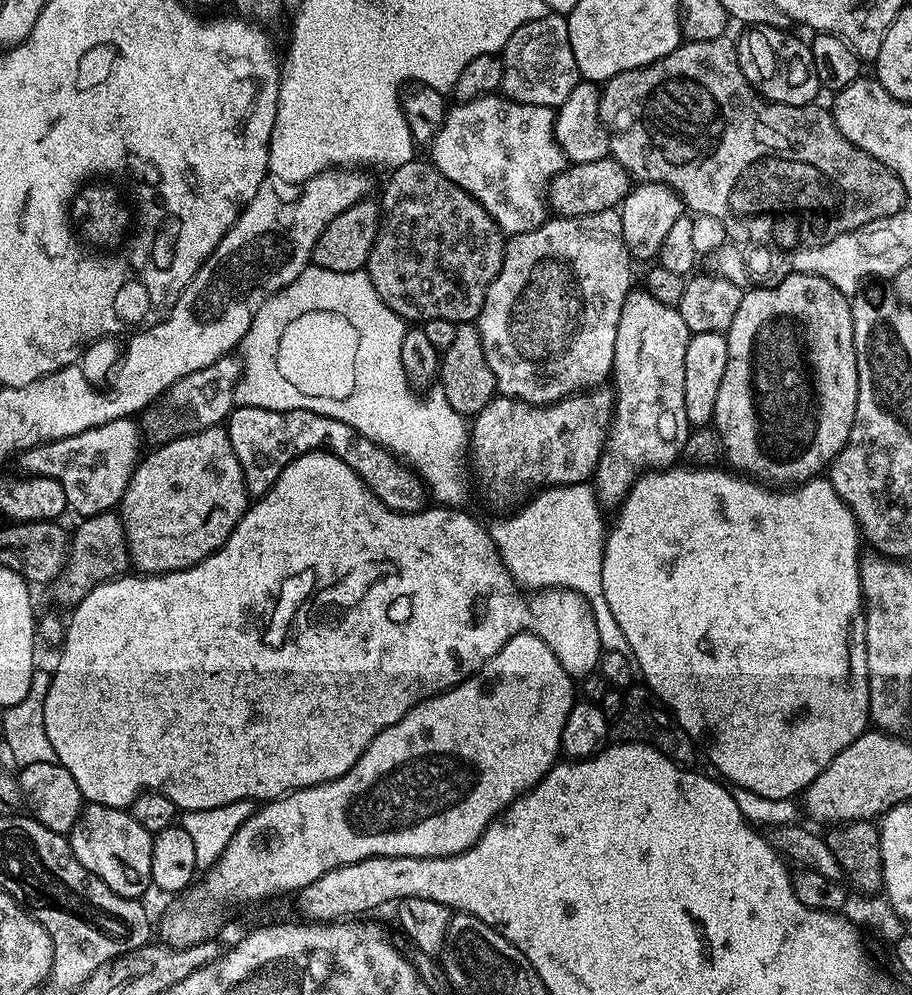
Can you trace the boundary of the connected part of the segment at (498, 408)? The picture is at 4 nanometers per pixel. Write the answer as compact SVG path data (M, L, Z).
M601 386L567 396L555 404L533 406L509 396L495 395L470 424L470 468L476 471L480 484L492 496L504 504L512 504L524 488L540 490L562 488L565 484L583 484L596 475L598 458L604 453L604 440L612 425L614 392L611 387Z

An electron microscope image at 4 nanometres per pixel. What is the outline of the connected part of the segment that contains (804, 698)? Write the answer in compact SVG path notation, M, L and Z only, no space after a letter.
M673 466L663 470L649 471L637 479L623 504L619 505L618 513L620 512L620 517L616 520L616 529L613 532L611 529L604 541L602 594L606 594L606 602L610 605L611 612L614 613L618 627L622 629L622 634L626 634L626 642L630 642L631 657L639 675L640 672L644 675L642 677L643 683L670 709L676 721L682 726L682 730L686 730L686 734L691 736L693 741L702 749L703 755L705 752L708 755L709 762L721 772L719 775L725 781L754 790L754 794L762 794L762 798L791 800L799 797L804 789L809 788L814 782L814 778L818 778L818 774L822 774L822 770L826 770L826 766L830 766L834 762L834 758L838 758L838 754L842 754L842 750L846 750L846 746L853 744L870 724L868 714L870 690L868 689L868 663L866 662L868 647L866 646L866 634L864 633L866 605L863 596L860 594L860 557L862 555L860 544L862 545L862 537L857 529L856 519L846 506L846 502L842 502L842 498L834 490L831 479L813 478L805 480L803 484L793 487L791 490L773 490L771 487L761 486L757 481L741 478L731 471L728 471L728 473L719 472L720 470L716 466L710 468Z

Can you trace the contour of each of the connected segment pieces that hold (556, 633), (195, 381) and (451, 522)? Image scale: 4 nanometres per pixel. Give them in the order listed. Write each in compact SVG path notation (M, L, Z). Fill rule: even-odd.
M555 586L540 590L528 604L527 627L550 650L554 650L554 658L562 662L562 670L573 678L583 678L597 671L602 649L600 635L596 619L592 613L592 607L579 592L573 592L571 588L557 588Z
M229 354L218 362L210 362L210 366L194 370L194 374L186 374L186 378L174 382L174 386L167 388L160 399L144 409L143 435L147 439L149 436L153 440L151 443L159 446L175 440L178 436L191 436L193 432L204 432L208 428L223 425L236 404L236 387L240 381L241 367L241 361L235 355Z
M313 450L296 457L295 460L289 462L286 470L282 470L282 474L278 474L272 489L265 492L249 507L238 522L238 526L230 534L230 538L217 552L210 554L193 568L183 568L181 572L117 576L116 579L107 580L105 584L100 584L94 590L90 590L90 594L86 594L86 598L82 598L82 602L71 609L69 616L72 617L67 617L64 642L59 649L60 657L56 660L56 669L51 669L52 681L49 684L49 693L45 696L45 732L54 748L57 761L62 766L66 766L66 770L70 770L74 782L78 782L78 790L82 790L84 799L89 804L127 809L139 792L155 790L164 792L166 798L170 798L170 802L174 802L177 809L184 812L214 810L214 806L226 806L230 802L239 800L253 802L277 800L289 790L326 784L329 780L336 780L342 774L346 774L350 770L350 766L354 766L354 762L358 762L358 758L366 750L366 746L370 746L370 742L383 728L394 726L394 722L401 720L421 700L429 700L431 696L445 692L447 688L452 688L473 676L485 662L494 658L494 654L498 654L498 650L502 650L502 646L506 646L508 639L515 636L518 631L516 612L520 612L524 608L523 598L516 593L518 585L508 572L508 567L504 564L496 543L492 541L491 531L487 527L483 528L474 517L459 512L460 510L456 506L428 506L419 512L395 512L394 509L384 505L366 486L366 482L362 482L359 474L336 453L327 450Z

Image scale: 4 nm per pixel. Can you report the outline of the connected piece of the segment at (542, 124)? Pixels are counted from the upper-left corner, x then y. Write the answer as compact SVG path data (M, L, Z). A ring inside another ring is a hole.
M503 94L479 96L476 100L466 100L449 107L444 117L444 125L436 132L430 145L431 163L446 174L450 182L462 186L494 218L501 232L509 237L529 232L544 223L550 216L548 188L566 167L566 157L560 143L556 141L556 112L546 105L524 105L509 100Z

